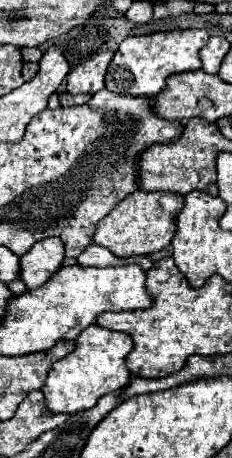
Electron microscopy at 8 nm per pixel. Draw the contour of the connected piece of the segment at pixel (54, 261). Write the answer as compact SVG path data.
M60 238L40 240L38 244L32 246L28 254L20 258L20 264L22 264L20 278L30 290L40 288L40 284L48 282L52 274L60 270L64 258L66 254L64 254L64 244Z

